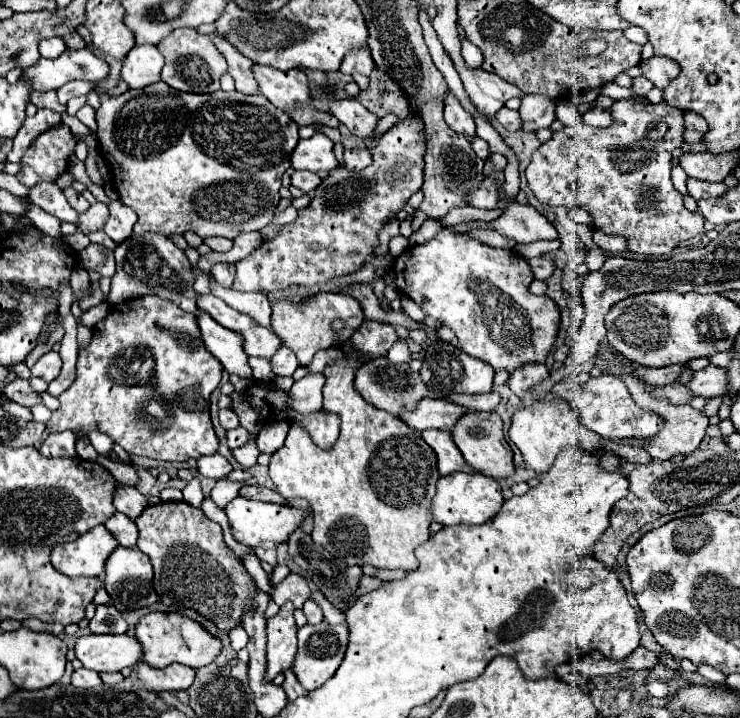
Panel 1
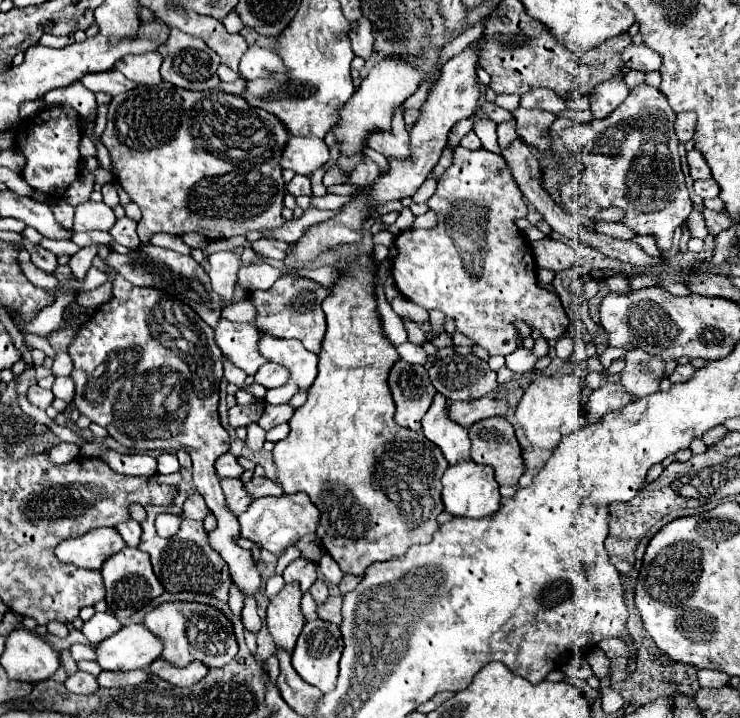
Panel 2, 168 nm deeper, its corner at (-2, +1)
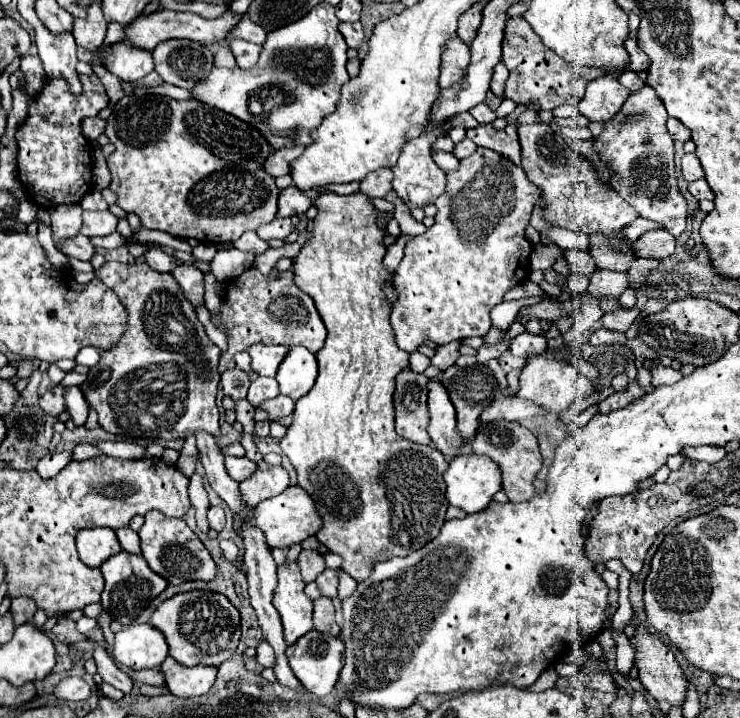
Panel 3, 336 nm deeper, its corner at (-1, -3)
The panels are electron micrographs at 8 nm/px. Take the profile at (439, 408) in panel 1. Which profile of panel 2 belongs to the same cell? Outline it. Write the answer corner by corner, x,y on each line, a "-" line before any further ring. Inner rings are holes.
478,398
474,402
458,402
458,400
448,400
446,402
446,412
448,416
460,424
460,426
472,426
478,420
484,420
488,416
502,416
506,412
506,400
502,398

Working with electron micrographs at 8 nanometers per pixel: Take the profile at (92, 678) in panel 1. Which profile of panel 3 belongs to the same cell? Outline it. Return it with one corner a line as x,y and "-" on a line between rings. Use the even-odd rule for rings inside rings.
71,676
71,678
61,680
61,682
55,686
53,694
55,694
59,700
77,702
77,700
85,700
85,698
89,698
89,696
93,694
93,690
91,690
91,686
89,686
83,678
75,678
75,676

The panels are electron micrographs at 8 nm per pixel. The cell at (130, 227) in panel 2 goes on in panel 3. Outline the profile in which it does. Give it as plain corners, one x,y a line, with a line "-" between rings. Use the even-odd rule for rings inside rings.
147,250
145,252
145,260
157,272
173,272
173,268
177,266
175,258
165,254
165,252
161,252
161,250

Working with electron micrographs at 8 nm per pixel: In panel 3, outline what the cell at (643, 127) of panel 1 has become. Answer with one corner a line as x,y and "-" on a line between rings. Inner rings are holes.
643,86
627,98
625,108
621,108
615,118
605,122
603,134
595,138
595,148
615,170
611,186
621,194
621,198
625,198
639,212
639,216
663,224
671,236
677,238
687,224
687,202
677,188
673,162
675,148
665,122
667,110
661,98
657,98
649,86

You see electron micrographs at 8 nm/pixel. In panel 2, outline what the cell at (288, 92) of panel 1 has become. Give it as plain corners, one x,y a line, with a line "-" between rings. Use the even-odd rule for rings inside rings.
250,46
248,52
240,60
240,74
246,80
256,80
256,78
270,78
272,74
286,74
286,66
282,58
270,50

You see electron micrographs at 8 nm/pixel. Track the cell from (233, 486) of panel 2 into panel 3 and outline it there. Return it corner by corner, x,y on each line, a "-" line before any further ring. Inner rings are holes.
211,508
209,510
209,526
217,532
221,532
225,528
225,510
223,508

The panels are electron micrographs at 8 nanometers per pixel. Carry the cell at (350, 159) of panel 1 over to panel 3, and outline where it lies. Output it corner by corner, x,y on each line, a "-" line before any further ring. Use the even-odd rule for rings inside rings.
389,168
367,174
361,180
361,192
369,198
385,198
391,192
391,180
393,180
393,172

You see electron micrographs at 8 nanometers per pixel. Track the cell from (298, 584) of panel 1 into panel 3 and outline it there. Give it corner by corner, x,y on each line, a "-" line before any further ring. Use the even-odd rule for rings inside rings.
303,550
297,562
305,582
313,582
325,570
325,558
317,550

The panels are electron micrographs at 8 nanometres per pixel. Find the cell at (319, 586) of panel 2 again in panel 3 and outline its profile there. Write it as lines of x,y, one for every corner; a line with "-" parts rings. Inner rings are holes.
335,568
335,570
325,570
319,578
317,578
317,584
319,584
319,590
323,596
329,596
329,598
335,598
337,596
337,588
339,588
339,572
341,568

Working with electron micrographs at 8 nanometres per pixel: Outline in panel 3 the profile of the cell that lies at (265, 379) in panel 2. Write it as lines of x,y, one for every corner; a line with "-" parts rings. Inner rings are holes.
259,376
257,380
251,382
249,386
249,394
247,394
247,400
253,408
257,408
263,400
269,400
269,398
275,398
279,394
277,390
277,382
275,378
265,378
265,376

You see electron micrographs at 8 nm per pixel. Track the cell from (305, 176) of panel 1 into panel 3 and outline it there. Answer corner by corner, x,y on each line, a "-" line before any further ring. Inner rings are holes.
289,186
289,188
281,190
281,194
279,194
277,218
299,216
299,214
307,212
309,208
311,208
311,200
307,198
307,194
301,192
301,190
297,190
295,186

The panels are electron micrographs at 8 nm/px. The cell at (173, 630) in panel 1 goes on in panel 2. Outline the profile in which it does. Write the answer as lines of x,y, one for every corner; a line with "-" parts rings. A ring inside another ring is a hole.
164,602
146,614
144,626
162,640
164,650
160,658
174,666
186,666
194,660
200,660
208,668
220,668
228,664
238,652
238,644
228,618
216,608
204,604

